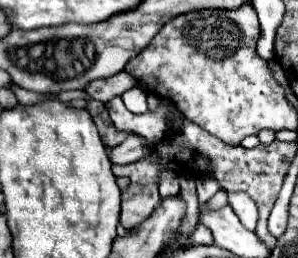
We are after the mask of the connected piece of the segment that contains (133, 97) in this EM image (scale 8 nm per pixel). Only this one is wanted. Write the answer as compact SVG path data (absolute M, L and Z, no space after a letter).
M129 89L129 91L125 91L123 95L121 95L121 99L123 99L123 103L125 103L125 107L131 111L131 113L145 113L147 111L147 95L145 95L145 91L141 91L141 89Z

